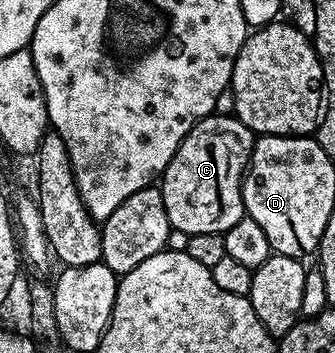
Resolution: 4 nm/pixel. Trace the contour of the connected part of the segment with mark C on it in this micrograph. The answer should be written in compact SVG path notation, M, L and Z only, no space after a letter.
M234 115L204 117L188 132L178 151L164 168L158 181L162 199L166 203L169 226L189 235L194 233L224 233L244 216L244 175L248 171L248 160L252 158L254 134Z

